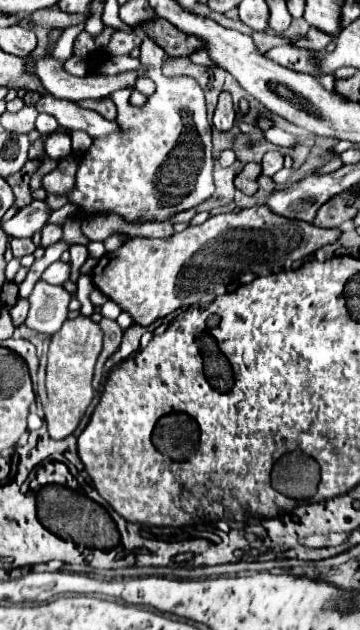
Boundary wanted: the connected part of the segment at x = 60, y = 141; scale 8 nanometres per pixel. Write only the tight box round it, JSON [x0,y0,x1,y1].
[47,131,71,161]

